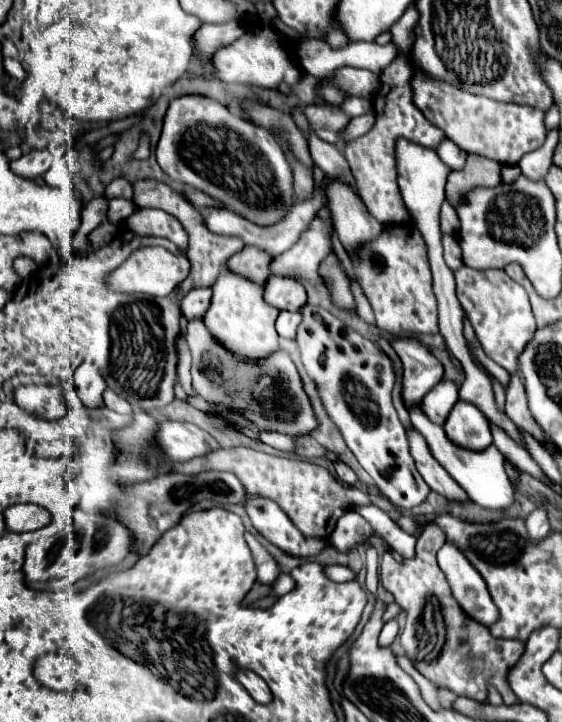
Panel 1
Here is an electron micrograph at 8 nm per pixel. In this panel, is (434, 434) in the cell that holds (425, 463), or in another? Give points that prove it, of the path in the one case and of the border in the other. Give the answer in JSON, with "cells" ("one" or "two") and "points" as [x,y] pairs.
{"cells":"two","points":[[411,426],[417,429],[421,436],[424,436],[429,452],[432,452],[438,463],[446,469],[448,475],[468,494],[469,500]]}

